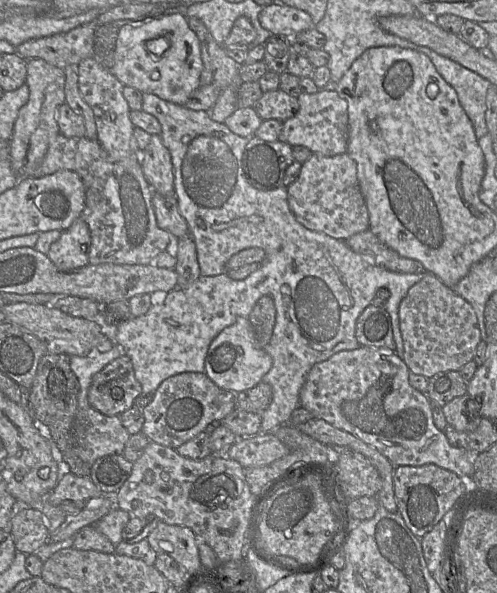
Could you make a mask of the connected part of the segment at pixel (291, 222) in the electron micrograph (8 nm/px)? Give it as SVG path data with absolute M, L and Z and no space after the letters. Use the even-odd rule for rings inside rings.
M143 93L143 111L157 118L161 124L162 131L160 136L164 146L169 150L171 154L174 168L174 192L177 199L178 210L180 214L183 216L183 218L187 221L189 234L192 236L194 240L201 276L187 288L183 289L175 288L171 292L168 292L164 301L161 304L152 305L152 307L146 314L139 317L131 317L127 321L124 321L123 323L116 326L116 333L114 334L115 344L112 347L112 349L109 350L108 352L92 353L88 356L70 356L70 367L77 376L80 385L78 394L78 409L87 409L91 407L88 401L88 391L93 376L96 373L100 372L107 364L121 357L122 355L126 355L131 359L135 377L137 381L141 384L143 392L147 394L154 394L162 381L175 374L179 374L182 372L205 372L205 358L208 348L213 339L226 327L234 324L239 317L248 317L256 302L262 296L266 295L272 297L274 301L276 308L276 319L272 337L269 341L269 344L264 348L267 351L267 353L271 356L273 364L271 369L262 378L262 381L268 383L272 387L273 399L269 407L261 415L262 420L261 420L260 433L273 432L276 428L280 427L281 425L290 423L290 417L292 412L296 408L301 407L300 391L305 383L308 372L315 364L327 360L332 355L340 351L354 350L361 346L355 335L356 321L360 316L360 314L362 313L362 311L367 306L372 304L372 301L376 295L377 290L382 287L388 288L390 291L390 298L387 300L386 310L391 317L393 339L396 346L395 352L401 359L403 359L404 348L403 348L403 338L399 326L399 306L403 298L407 295L408 290L415 283L419 282L428 272L401 273L401 272L390 271L382 266L375 264L372 260L368 260L366 257L364 257L364 255L354 252L344 242L344 240L330 237L329 235L322 232L316 232L307 229L305 226L303 226L300 222L297 221L294 214L289 209L287 200L287 187L285 187L284 184L283 186L276 188L274 190L264 191L253 187L247 182L244 176L243 153L250 138L238 136L234 134L231 130L229 130L229 128L227 128L227 126L224 123L213 121L209 116L209 111L190 110L184 106L176 105L174 103L159 98L154 94L148 94L148 93ZM197 218L202 218L205 221L205 228L199 228L197 226L196 224ZM251 247L258 247L265 251L265 259L262 263L260 263L260 267L243 280L234 280L230 278L226 273L227 272L226 264L228 260L239 251Z

